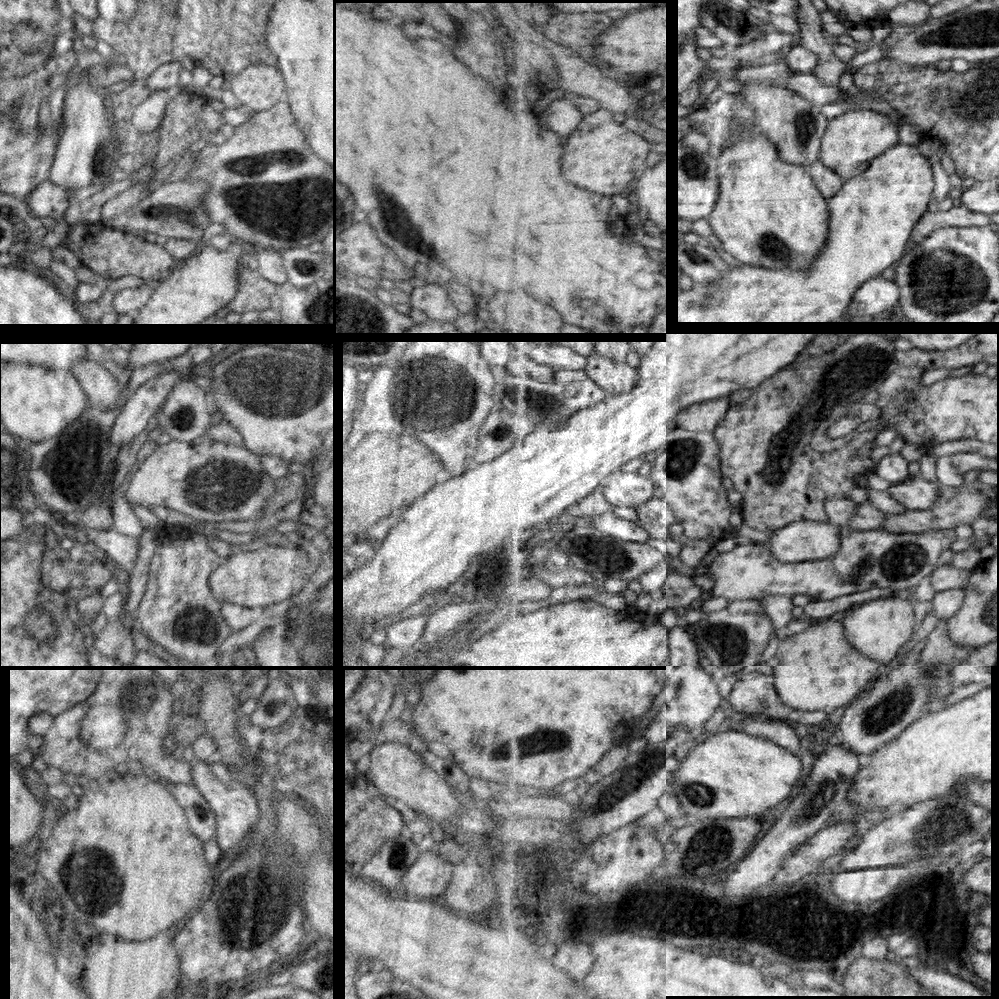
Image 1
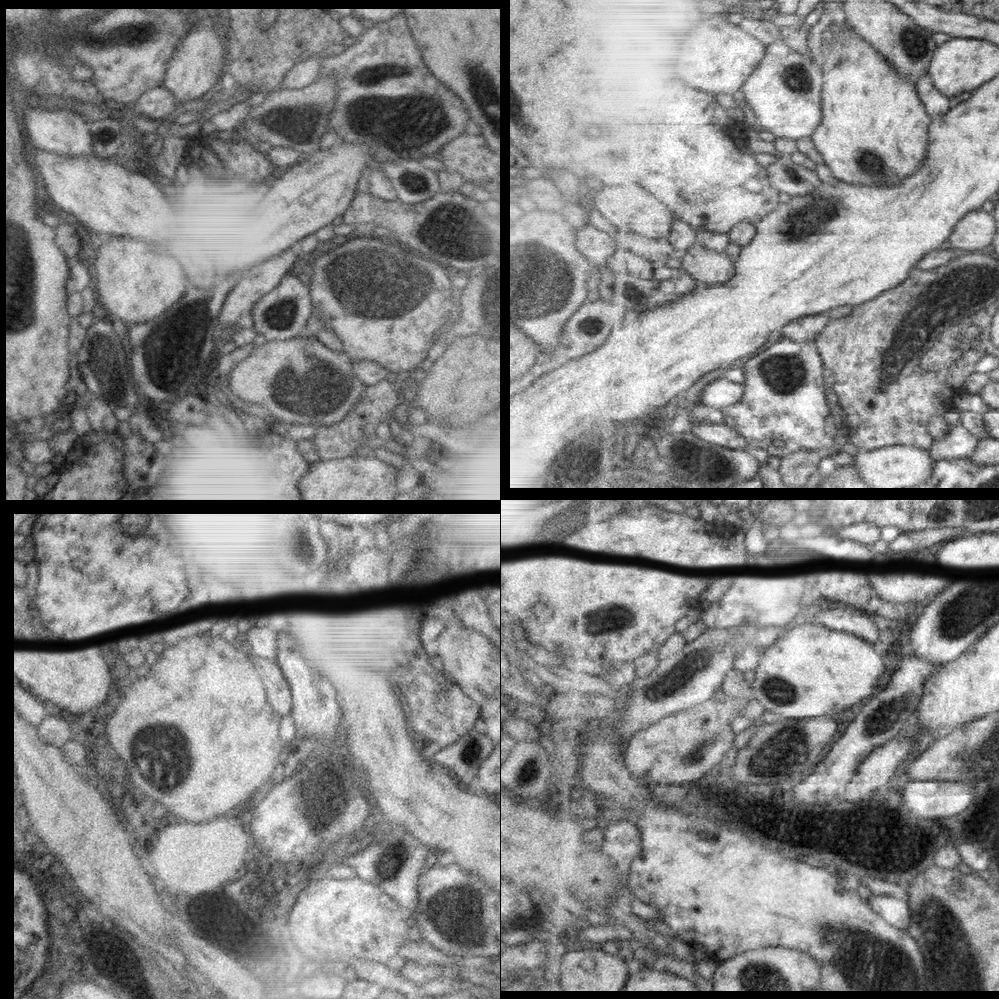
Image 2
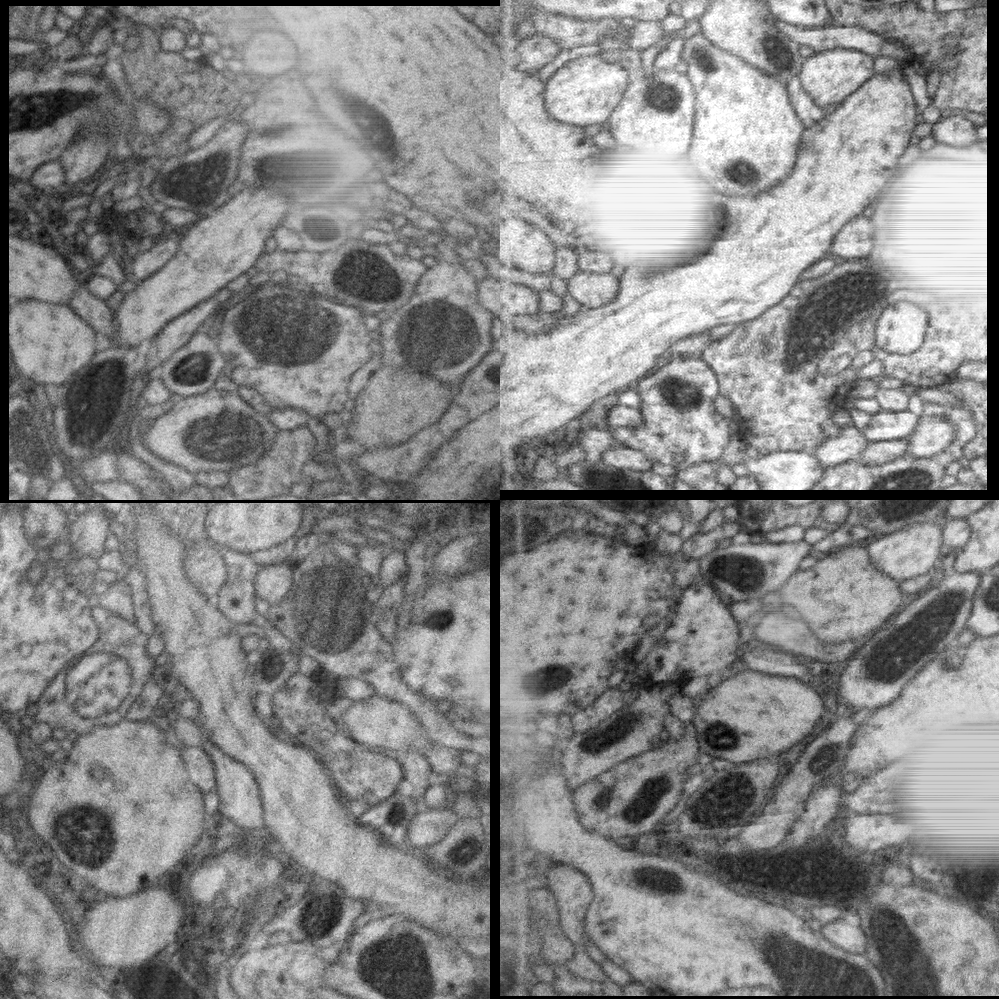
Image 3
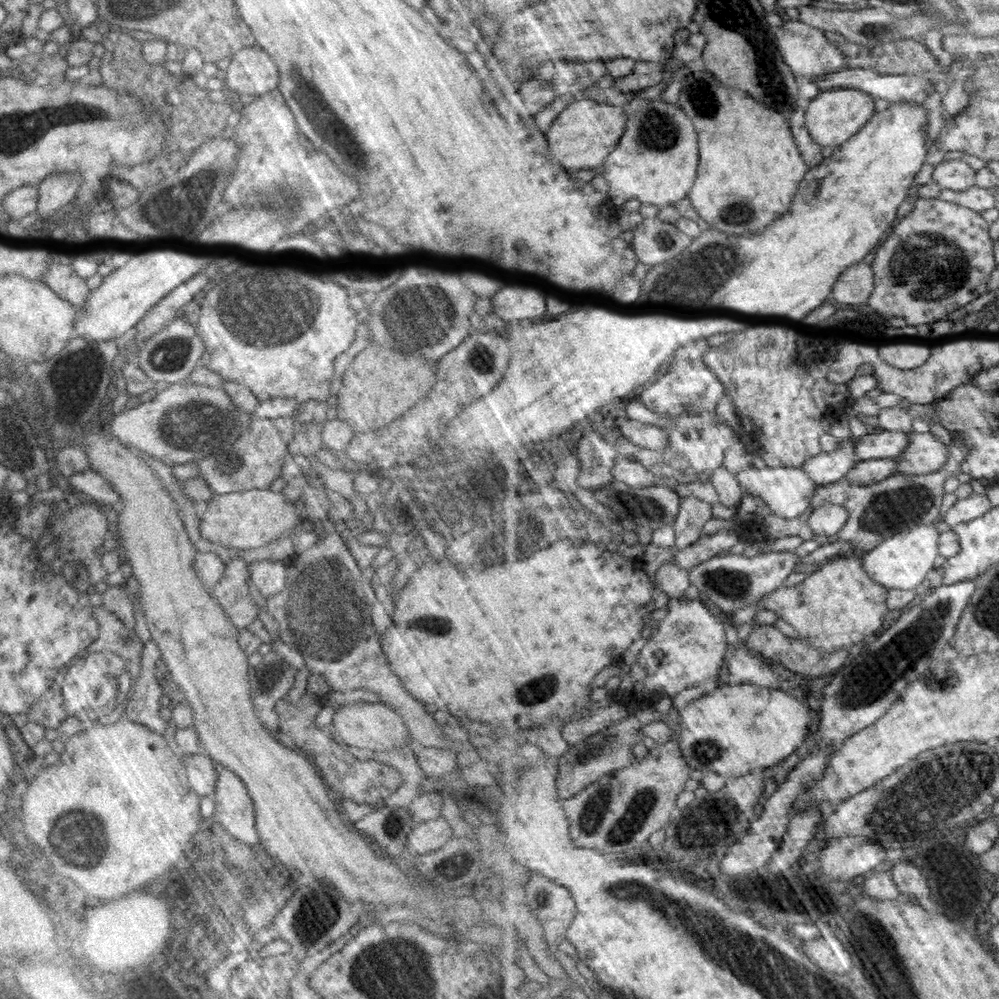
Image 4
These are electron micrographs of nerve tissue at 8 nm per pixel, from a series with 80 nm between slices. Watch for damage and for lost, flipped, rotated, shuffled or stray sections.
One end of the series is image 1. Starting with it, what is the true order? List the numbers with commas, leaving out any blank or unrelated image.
1, 2, 3, 4

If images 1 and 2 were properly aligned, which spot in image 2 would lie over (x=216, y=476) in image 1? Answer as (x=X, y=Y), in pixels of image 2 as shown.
(x=316, y=377)

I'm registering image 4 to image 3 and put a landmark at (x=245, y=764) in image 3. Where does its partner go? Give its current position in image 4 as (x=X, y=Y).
(x=244, y=769)

